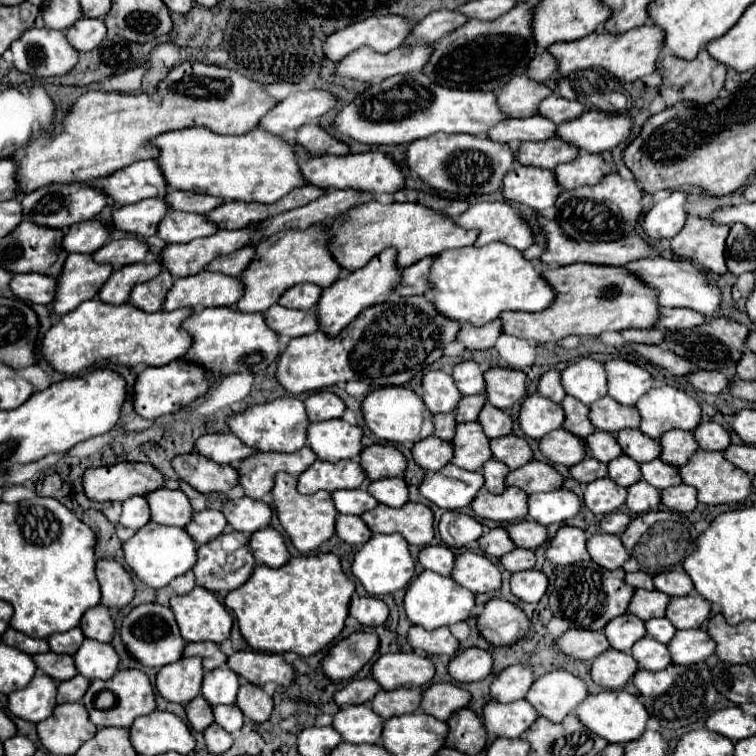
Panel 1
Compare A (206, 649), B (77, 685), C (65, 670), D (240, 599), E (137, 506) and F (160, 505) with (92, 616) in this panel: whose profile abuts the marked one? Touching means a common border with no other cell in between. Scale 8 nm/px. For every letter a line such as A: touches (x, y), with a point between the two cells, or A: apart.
A: apart
B: apart
C: apart
D: apart
E: apart
F: apart

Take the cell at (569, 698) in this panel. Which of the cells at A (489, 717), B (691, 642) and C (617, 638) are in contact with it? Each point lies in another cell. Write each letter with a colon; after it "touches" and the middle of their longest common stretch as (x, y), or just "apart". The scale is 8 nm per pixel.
A: touches (532, 706)
B: apart
C: apart

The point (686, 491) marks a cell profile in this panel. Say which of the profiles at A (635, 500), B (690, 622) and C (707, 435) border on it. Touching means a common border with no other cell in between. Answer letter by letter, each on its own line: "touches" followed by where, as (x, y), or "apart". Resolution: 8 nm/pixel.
A: touches (660, 498)
B: apart
C: apart

